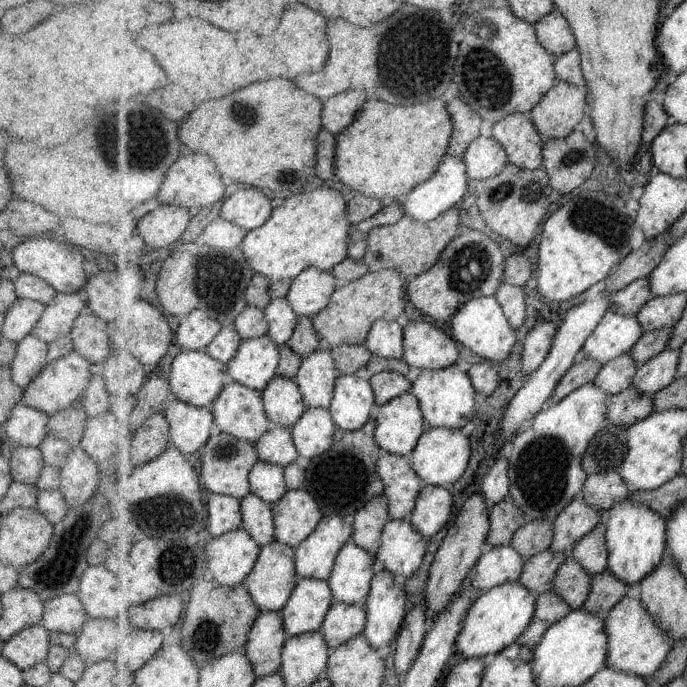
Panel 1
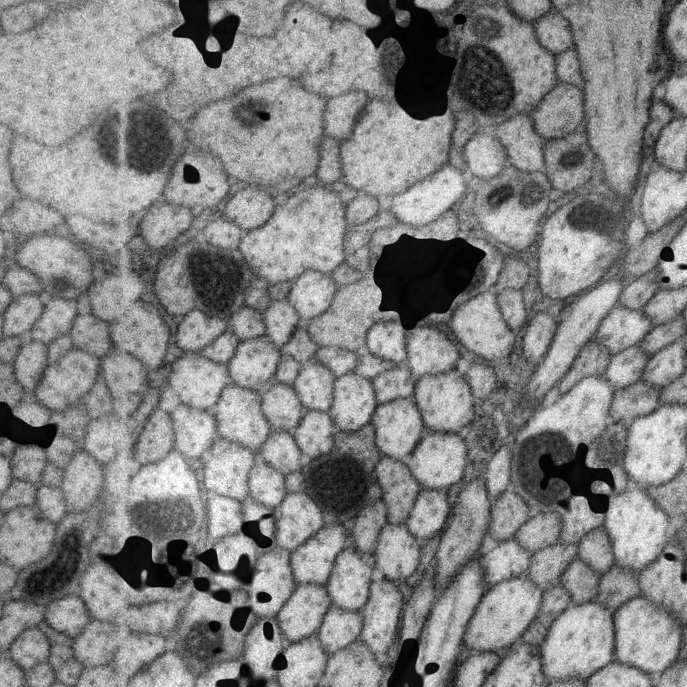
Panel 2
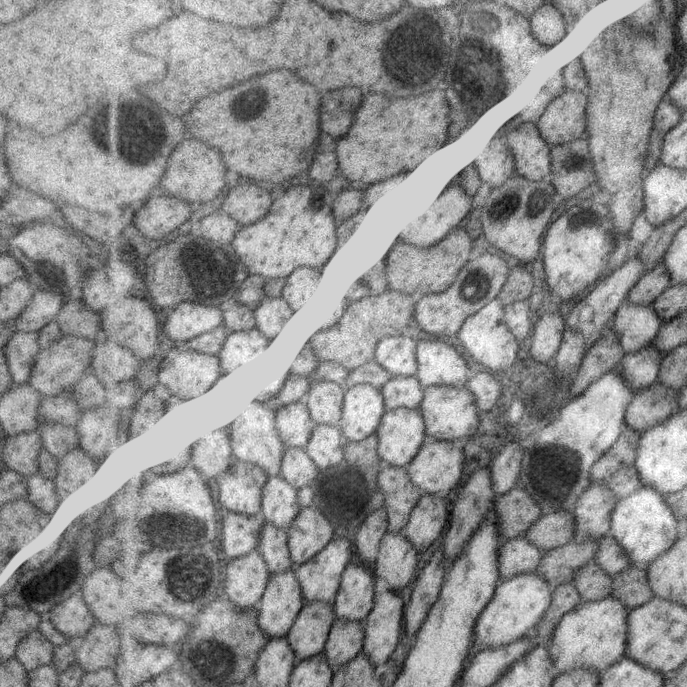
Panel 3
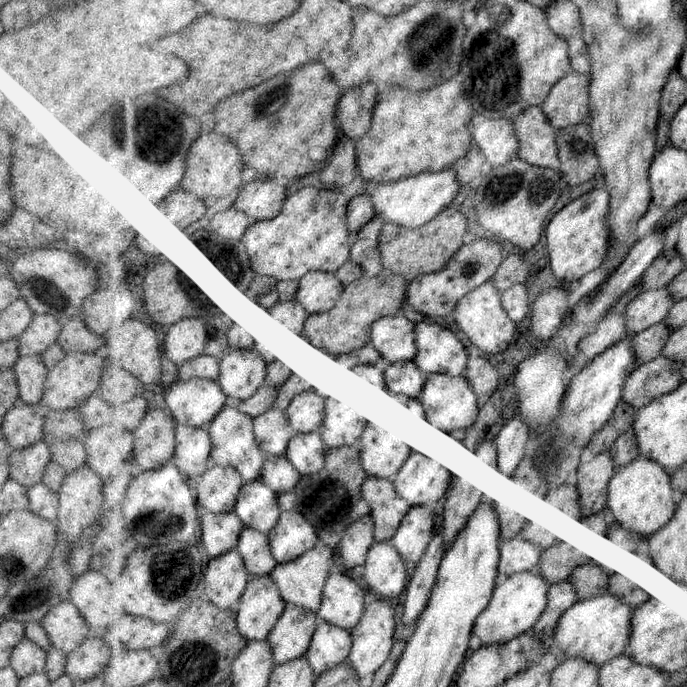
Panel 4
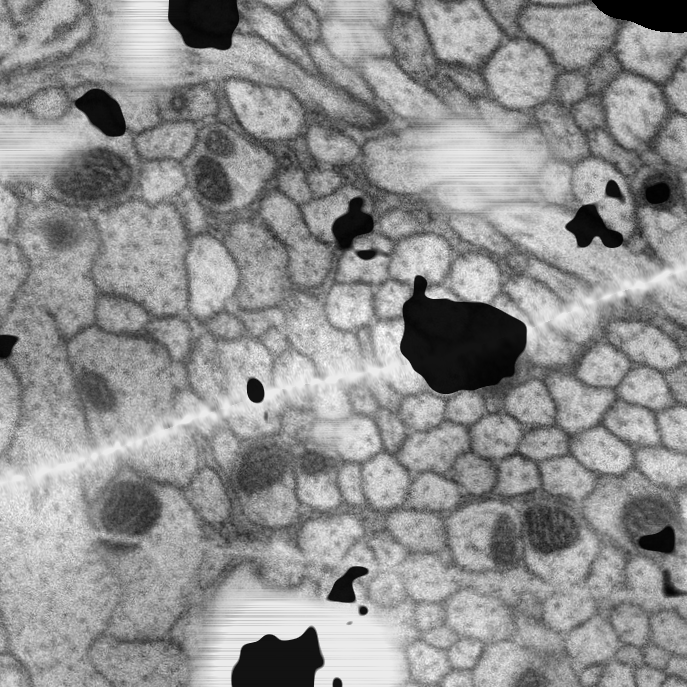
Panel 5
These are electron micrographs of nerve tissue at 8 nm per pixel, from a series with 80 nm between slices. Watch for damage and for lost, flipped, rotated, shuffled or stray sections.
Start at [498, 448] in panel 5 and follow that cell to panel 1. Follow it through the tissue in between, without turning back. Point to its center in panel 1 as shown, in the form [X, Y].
[269, 482]

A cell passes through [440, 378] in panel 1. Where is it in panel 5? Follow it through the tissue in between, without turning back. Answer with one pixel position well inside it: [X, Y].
[423, 258]

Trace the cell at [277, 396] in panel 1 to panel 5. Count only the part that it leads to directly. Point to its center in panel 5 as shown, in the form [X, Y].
[422, 410]

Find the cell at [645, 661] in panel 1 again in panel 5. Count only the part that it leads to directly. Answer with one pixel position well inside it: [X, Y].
[651, 42]

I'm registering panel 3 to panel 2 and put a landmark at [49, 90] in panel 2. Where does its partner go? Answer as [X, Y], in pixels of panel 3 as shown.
[39, 79]

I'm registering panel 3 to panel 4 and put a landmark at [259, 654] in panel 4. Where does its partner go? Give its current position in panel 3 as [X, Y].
[278, 659]

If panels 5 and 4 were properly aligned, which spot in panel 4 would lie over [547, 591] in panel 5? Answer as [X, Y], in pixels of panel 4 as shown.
[111, 576]

